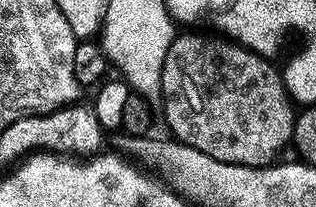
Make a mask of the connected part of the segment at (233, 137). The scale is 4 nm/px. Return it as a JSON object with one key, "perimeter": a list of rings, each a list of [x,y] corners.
{"perimeter":[[[204,31],[181,32],[166,55],[166,67],[162,67],[162,106],[164,105],[164,121],[168,124],[169,131],[172,132],[169,134],[181,145],[189,145],[194,151],[202,151],[202,155],[210,155],[210,159],[218,159],[218,163],[245,165],[255,169],[267,169],[269,165],[277,164],[281,160],[280,152],[292,145],[298,109],[291,95],[288,94],[288,89],[284,86],[283,72],[272,65],[275,64],[269,58],[260,57],[254,50],[244,45],[237,45],[235,41],[225,39],[223,36],[209,35]]]}

